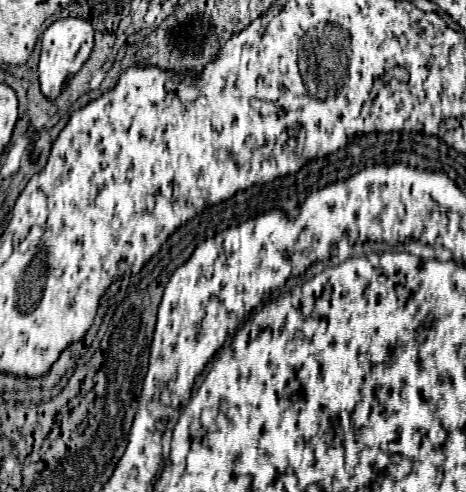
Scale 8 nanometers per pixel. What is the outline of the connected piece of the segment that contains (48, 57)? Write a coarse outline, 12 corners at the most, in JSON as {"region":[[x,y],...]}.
{"region":[[58,19],[44,31],[38,79],[56,99],[90,57],[86,19]]}

